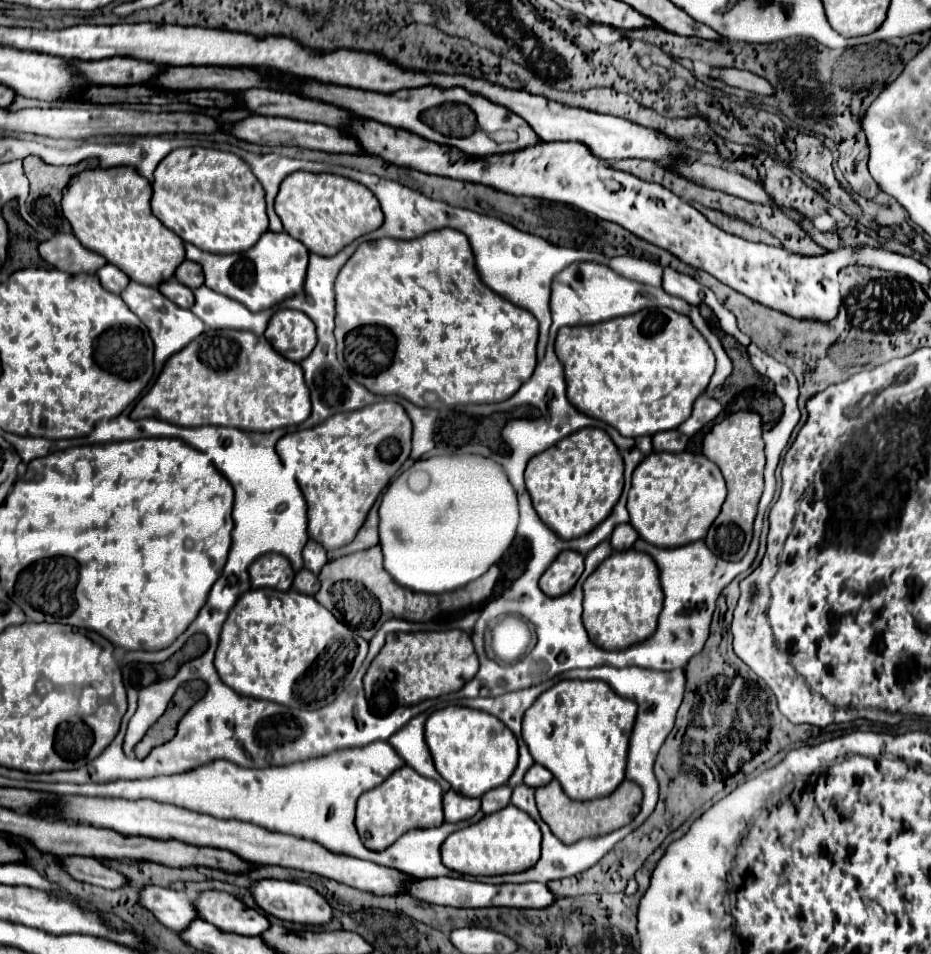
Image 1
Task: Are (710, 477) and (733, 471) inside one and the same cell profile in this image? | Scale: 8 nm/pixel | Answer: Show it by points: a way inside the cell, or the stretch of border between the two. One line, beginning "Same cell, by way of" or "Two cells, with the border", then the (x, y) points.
Two cells, with the border (701, 454), (704, 454), (720, 468), (727, 485), (726, 500), (705, 540)

